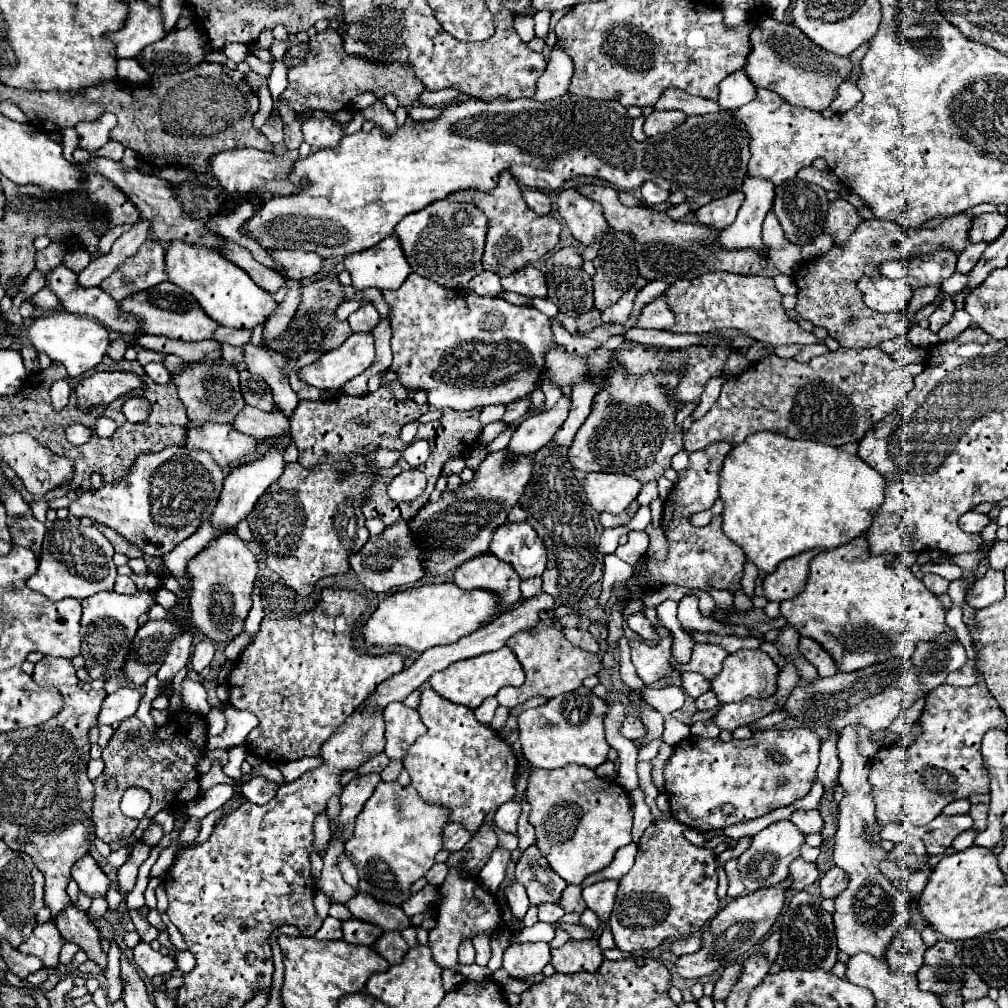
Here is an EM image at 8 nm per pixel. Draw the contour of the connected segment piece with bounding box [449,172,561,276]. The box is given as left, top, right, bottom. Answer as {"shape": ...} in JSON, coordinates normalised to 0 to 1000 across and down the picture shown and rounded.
{"shape":[[[497,171],[493,185],[487,190],[477,188],[455,188],[445,192],[445,198],[449,200],[469,200],[475,204],[483,216],[485,216],[485,232],[479,252],[479,266],[487,268],[495,274],[505,274],[511,268],[517,268],[519,264],[539,256],[545,248],[551,246],[557,230],[557,222],[547,212],[535,214],[531,212],[519,198],[515,181],[505,173]]]}

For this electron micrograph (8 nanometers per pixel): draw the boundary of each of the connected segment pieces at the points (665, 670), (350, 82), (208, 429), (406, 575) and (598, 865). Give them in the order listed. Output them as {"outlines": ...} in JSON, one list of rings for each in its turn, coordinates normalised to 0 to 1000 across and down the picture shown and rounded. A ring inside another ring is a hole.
{"outlines":[[[[654,615],[648,623],[654,631],[654,639],[647,642],[640,636],[626,634],[626,655],[632,667],[636,669],[636,675],[640,679],[648,679],[650,675],[656,675],[668,667],[666,655],[666,627],[660,623],[660,619]]],[[[324,28],[313,36],[309,36],[303,44],[289,46],[283,54],[283,58],[299,58],[301,63],[291,65],[293,71],[287,69],[287,85],[277,95],[277,101],[271,107],[271,113],[277,113],[279,99],[287,103],[289,109],[299,111],[303,107],[320,109],[320,111],[336,111],[348,105],[350,97],[354,97],[360,91],[370,91],[376,99],[382,93],[390,93],[396,99],[396,105],[408,105],[412,99],[416,99],[418,91],[416,81],[410,75],[410,69],[406,65],[398,63],[372,63],[360,58],[352,58],[340,52],[340,38],[334,30]]],[[[188,419],[186,435],[184,435],[184,440],[188,444],[201,444],[209,448],[209,452],[215,456],[219,464],[251,448],[255,438],[257,438],[255,435],[239,431],[231,423],[215,421],[215,419],[205,419],[199,423],[195,423],[193,419]]],[[[394,518],[386,524],[382,524],[378,532],[366,534],[364,540],[360,542],[360,546],[356,546],[354,550],[348,552],[348,563],[356,571],[358,579],[364,585],[374,587],[374,589],[394,585],[398,581],[414,577],[422,571],[422,567],[418,563],[418,548],[414,544],[414,540],[410,538],[410,532],[406,530],[404,518]]],[[[566,758],[553,764],[529,764],[523,778],[523,792],[527,796],[525,815],[533,825],[533,841],[563,877],[576,877],[584,867],[602,861],[612,841],[628,835],[624,788],[618,780],[594,772],[586,762]],[[572,774],[582,776],[586,788],[572,788],[568,784]]]]}

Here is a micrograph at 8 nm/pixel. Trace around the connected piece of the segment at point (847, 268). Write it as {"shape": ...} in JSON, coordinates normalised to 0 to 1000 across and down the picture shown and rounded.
{"shape":[[[945,214],[932,222],[930,226],[898,226],[890,220],[878,218],[858,218],[846,234],[840,238],[838,248],[826,244],[820,252],[801,260],[789,272],[791,282],[791,310],[795,315],[805,317],[809,323],[816,323],[824,335],[828,335],[838,345],[866,345],[878,337],[896,333],[902,319],[896,312],[874,312],[860,306],[854,298],[848,280],[856,274],[872,274],[868,262],[876,258],[894,258],[910,252],[922,252],[926,244],[938,244],[947,250],[955,250],[959,244],[959,228],[963,224],[963,214]]]}

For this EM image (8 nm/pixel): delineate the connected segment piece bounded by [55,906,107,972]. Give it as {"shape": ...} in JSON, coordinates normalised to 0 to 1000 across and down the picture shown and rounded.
{"shape":[[[68,899],[64,905],[57,909],[55,919],[61,925],[63,933],[76,935],[78,940],[84,942],[88,952],[96,954],[102,964],[106,962],[106,946],[100,942],[98,925],[84,905],[78,905],[74,899]]]}

